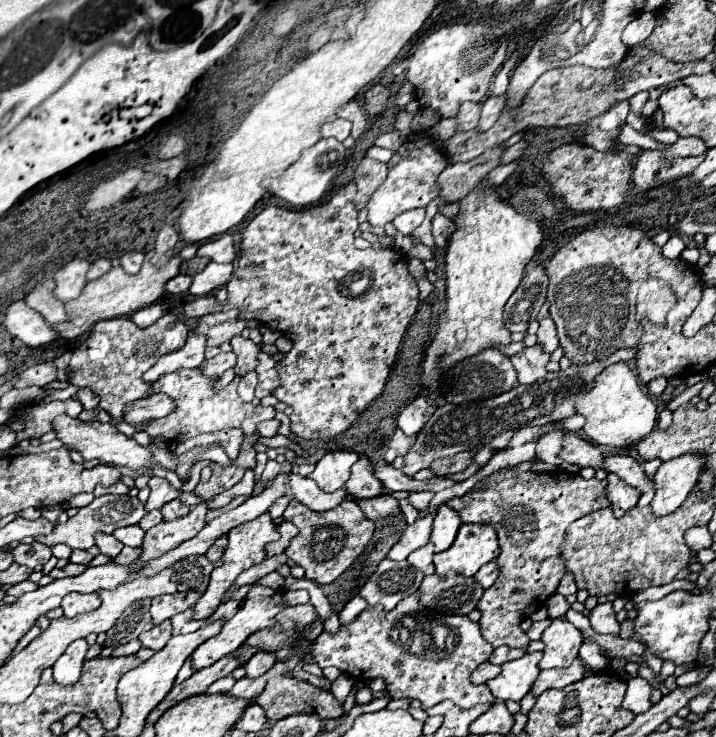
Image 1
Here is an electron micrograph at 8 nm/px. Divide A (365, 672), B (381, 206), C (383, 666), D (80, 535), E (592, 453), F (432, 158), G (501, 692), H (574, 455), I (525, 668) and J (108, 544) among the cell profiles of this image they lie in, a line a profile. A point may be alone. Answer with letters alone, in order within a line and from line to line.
A C
B F
D
E H
G I
J

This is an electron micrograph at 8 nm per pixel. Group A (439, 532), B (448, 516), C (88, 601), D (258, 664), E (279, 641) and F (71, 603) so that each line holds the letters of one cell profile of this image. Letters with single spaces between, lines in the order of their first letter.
A B
C F
D
E

